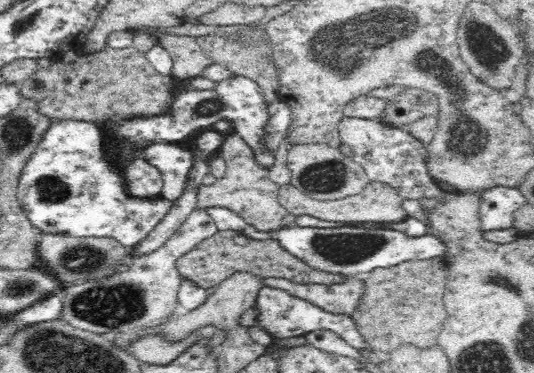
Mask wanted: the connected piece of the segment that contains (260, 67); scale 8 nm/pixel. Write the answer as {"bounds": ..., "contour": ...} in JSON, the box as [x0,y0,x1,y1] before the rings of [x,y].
{"bounds":[196,34,279,107],"contour":[[[213,34],[196,39],[200,49],[207,54],[213,62],[224,65],[233,74],[255,80],[264,91],[263,101],[268,107],[271,102],[278,98],[279,78],[272,60],[272,49],[270,41],[266,43],[257,42],[256,44],[237,44],[231,40],[219,39]]]}

